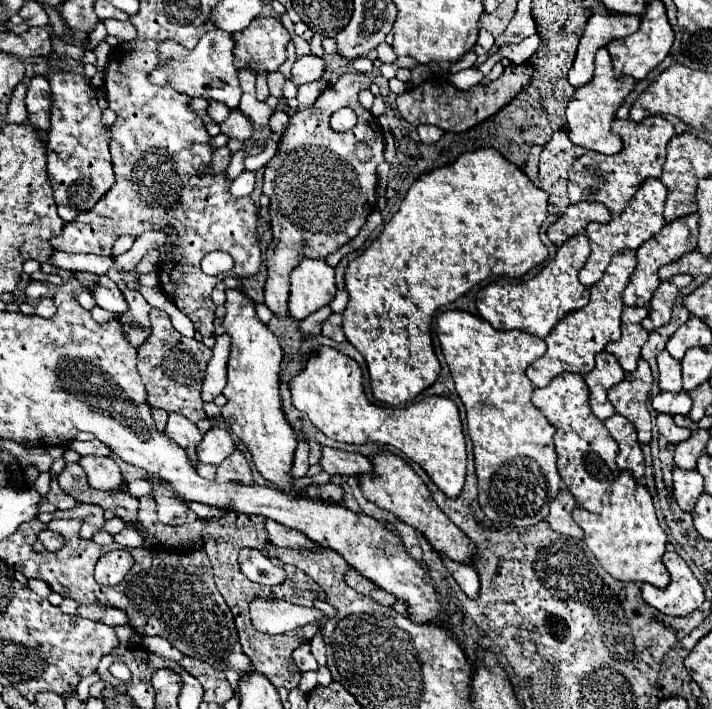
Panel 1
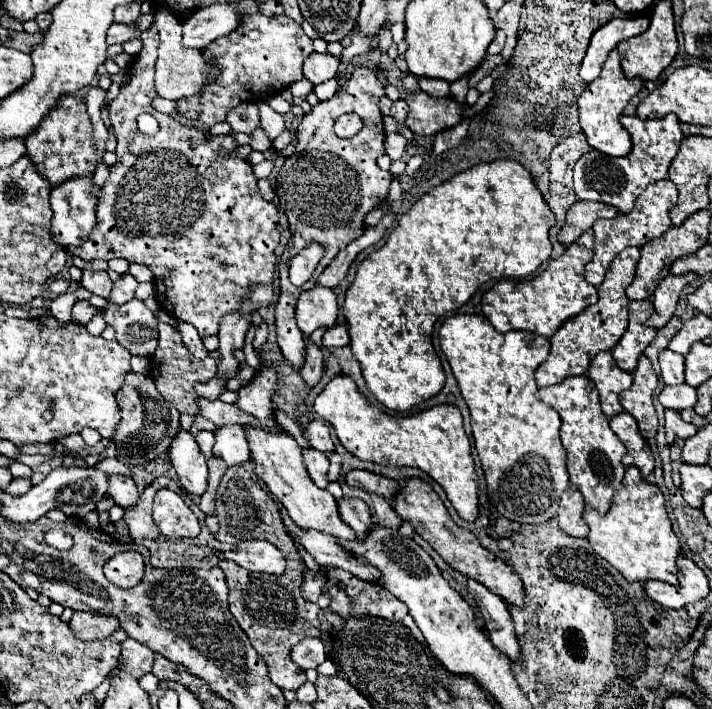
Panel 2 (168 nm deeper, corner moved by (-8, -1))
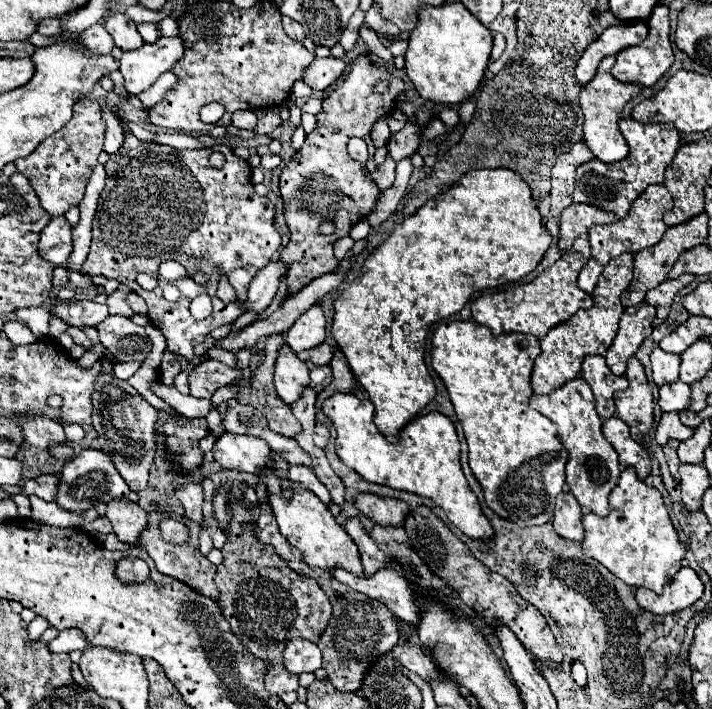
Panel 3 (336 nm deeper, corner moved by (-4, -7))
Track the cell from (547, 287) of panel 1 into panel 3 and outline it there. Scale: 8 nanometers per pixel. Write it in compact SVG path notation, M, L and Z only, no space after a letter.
M578 237L574 245L544 273L540 273L534 281L522 283L504 291L484 293L472 303L472 319L480 325L486 325L494 331L494 335L500 333L530 333L538 339L542 339L552 327L560 325L562 321L570 319L578 309L590 309L592 297L578 289L576 277L580 269L590 259L590 245L588 237Z

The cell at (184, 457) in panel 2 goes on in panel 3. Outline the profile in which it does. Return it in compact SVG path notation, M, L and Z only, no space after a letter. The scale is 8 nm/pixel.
M198 483L182 485L176 489L176 497L184 505L184 517L188 517L194 523L202 523L202 501L204 501L202 485Z

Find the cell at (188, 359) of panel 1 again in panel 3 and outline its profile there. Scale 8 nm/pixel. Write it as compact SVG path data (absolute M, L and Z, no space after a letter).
M164 351L164 357L162 357L162 365L160 365L160 381L164 385L172 385L174 377L180 373L180 361L176 359L176 355L172 351Z

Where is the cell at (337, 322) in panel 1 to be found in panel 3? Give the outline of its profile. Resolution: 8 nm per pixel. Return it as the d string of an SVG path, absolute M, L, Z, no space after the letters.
M322 343L322 345L314 347L314 349L310 349L310 361L314 365L328 365L330 359L332 359L332 347L330 345Z

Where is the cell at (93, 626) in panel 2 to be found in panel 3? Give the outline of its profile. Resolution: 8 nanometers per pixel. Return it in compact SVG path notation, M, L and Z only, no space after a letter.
M64 629L64 631L58 633L56 639L52 639L48 643L50 651L54 651L54 653L70 653L70 651L76 651L76 649L82 651L88 645L90 643L86 641L82 631L78 631L78 629Z

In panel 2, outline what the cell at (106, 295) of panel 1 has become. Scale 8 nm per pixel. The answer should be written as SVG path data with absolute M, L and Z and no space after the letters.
M84 271L82 279L80 279L80 285L82 285L84 289L88 289L90 293L108 299L110 293L112 293L112 285L114 285L114 283L112 283L112 279L108 277L106 271L98 271L98 273L94 273L94 271Z

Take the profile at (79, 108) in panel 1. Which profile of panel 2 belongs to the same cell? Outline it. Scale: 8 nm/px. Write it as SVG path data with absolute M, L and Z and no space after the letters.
M94 175L74 177L52 189L52 195L50 195L50 203L54 209L52 237L56 239L56 243L60 243L64 247L82 245L96 225L96 207L98 207L98 199L100 199L100 189L94 187L92 179L94 179Z

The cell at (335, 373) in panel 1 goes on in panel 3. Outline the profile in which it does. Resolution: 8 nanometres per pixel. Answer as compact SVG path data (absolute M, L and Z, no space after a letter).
M336 393L324 403L324 415L332 419L338 439L336 453L364 481L386 485L398 491L416 493L440 505L454 527L472 539L490 541L494 527L484 517L482 507L476 507L476 495L470 491L460 467L460 441L454 423L442 413L416 417L402 429L400 443L388 443L374 425L374 405L366 399L366 407L354 393Z

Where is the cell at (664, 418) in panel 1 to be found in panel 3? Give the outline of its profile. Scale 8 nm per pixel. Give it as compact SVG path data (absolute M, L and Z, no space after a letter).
M662 413L662 419L660 419L658 427L656 427L654 437L656 437L658 445L666 445L668 439L678 439L678 441L688 439L692 435L692 431L694 429L690 429L690 427L680 423L678 413Z

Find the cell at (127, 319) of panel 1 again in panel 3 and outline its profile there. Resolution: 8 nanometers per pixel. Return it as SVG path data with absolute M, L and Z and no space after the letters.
M110 315L96 329L100 343L120 361L144 361L152 351L144 327L132 323L128 317Z

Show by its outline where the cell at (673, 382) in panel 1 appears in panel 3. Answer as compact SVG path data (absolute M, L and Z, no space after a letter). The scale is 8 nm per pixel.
M656 347L650 355L650 361L652 361L652 377L654 377L654 383L658 387L678 379L680 355L668 353L668 351L662 351L660 347Z

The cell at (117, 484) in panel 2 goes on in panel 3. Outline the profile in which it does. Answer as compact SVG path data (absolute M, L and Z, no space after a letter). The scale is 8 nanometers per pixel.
M114 499L106 507L108 507L106 517L112 523L114 535L122 543L138 547L142 531L148 527L146 511L138 503L132 503L130 499Z

